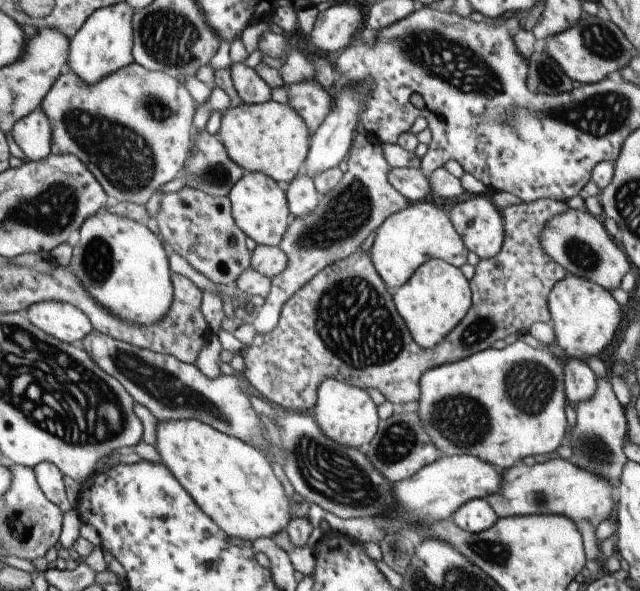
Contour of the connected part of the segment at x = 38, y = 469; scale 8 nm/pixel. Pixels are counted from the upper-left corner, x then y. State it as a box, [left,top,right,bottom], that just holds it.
[33,461,74,513]

